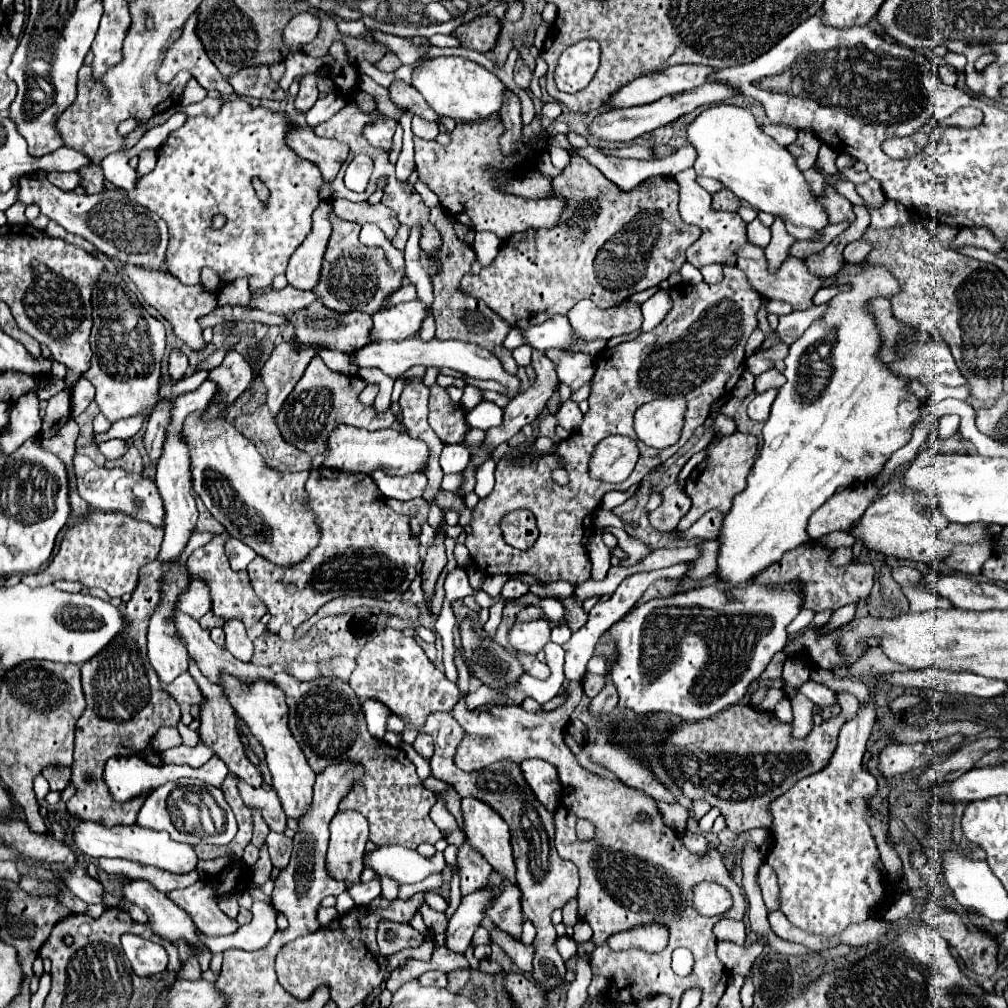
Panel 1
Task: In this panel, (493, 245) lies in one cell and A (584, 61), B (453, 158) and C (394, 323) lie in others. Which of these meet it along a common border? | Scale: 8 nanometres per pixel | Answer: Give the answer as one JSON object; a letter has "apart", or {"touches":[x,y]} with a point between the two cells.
{"A":"apart","B":{"touches":[490,232]},"C":"apart"}

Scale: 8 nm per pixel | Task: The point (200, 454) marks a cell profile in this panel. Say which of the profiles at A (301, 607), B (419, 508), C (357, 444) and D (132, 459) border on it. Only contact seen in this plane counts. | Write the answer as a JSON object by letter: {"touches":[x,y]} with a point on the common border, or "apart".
{"A":{"touches":[314,547]},"B":"apart","C":"apart","D":"apart"}

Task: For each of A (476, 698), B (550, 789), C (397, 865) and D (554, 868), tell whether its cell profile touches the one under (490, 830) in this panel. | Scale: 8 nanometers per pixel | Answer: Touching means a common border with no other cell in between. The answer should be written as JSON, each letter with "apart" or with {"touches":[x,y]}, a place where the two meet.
{"A":"apart","B":"apart","C":"apart","D":{"touches":[504,822]}}

